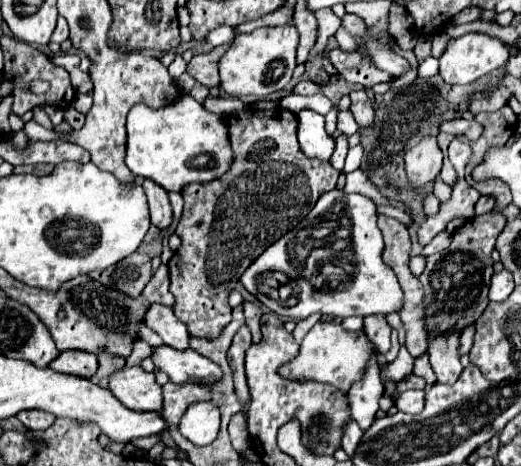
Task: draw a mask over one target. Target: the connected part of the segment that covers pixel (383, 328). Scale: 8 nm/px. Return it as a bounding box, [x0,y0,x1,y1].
[363,314,391,362]

